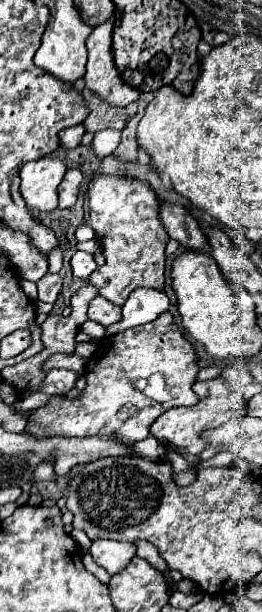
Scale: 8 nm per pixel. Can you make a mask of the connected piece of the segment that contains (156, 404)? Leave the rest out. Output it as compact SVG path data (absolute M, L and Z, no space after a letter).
M166 311L156 321L148 325L140 325L136 329L128 329L128 333L118 333L116 337L104 337L98 343L96 353L86 363L86 381L88 387L82 395L74 401L66 397L52 397L52 401L32 411L26 433L34 437L48 437L48 435L64 435L64 437L90 437L90 435L116 435L124 443L136 443L148 437L150 425L156 417L164 411L180 405L194 405L198 403L198 395L192 391L196 383L198 363L196 353L190 341L184 339L180 327L174 323L172 315Z

